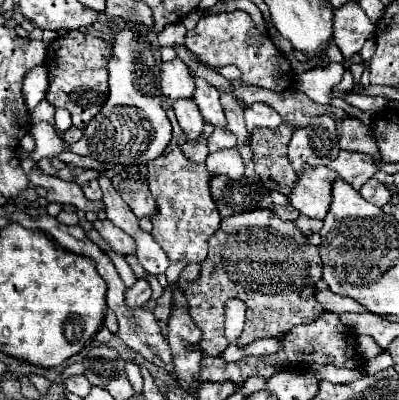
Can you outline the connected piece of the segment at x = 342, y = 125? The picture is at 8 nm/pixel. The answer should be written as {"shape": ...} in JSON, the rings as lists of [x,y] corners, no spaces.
{"shape":[[[342,119],[342,121],[338,121],[338,133],[340,133],[340,149],[370,153],[380,163],[380,153],[378,153],[376,141],[374,141],[370,129],[366,129],[366,125],[362,125],[362,121]]]}

